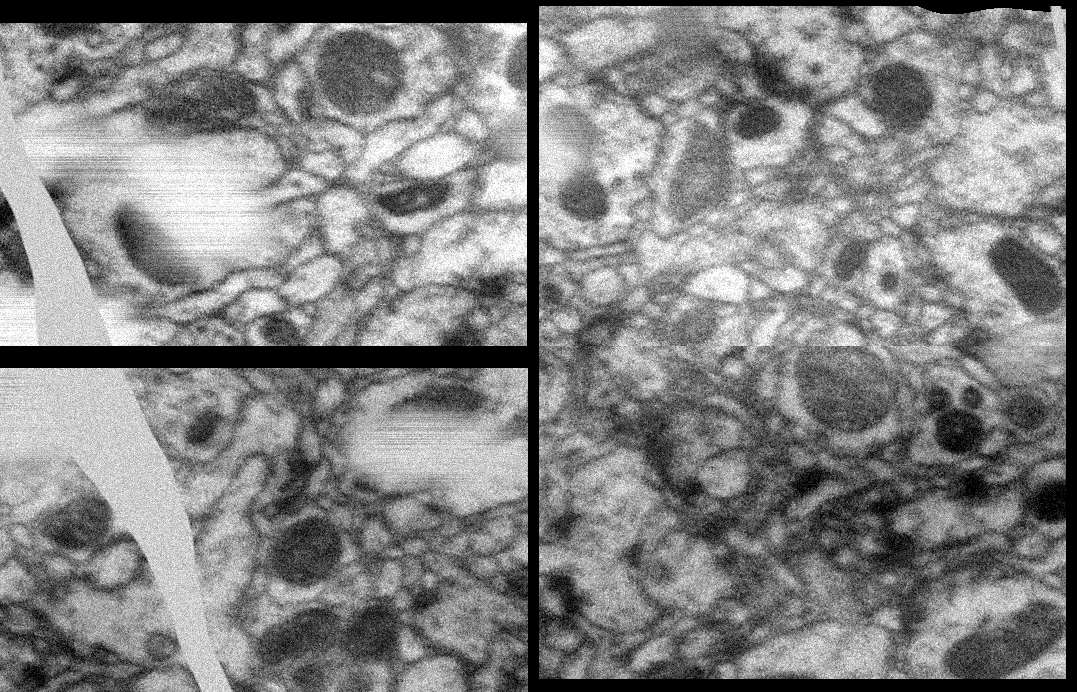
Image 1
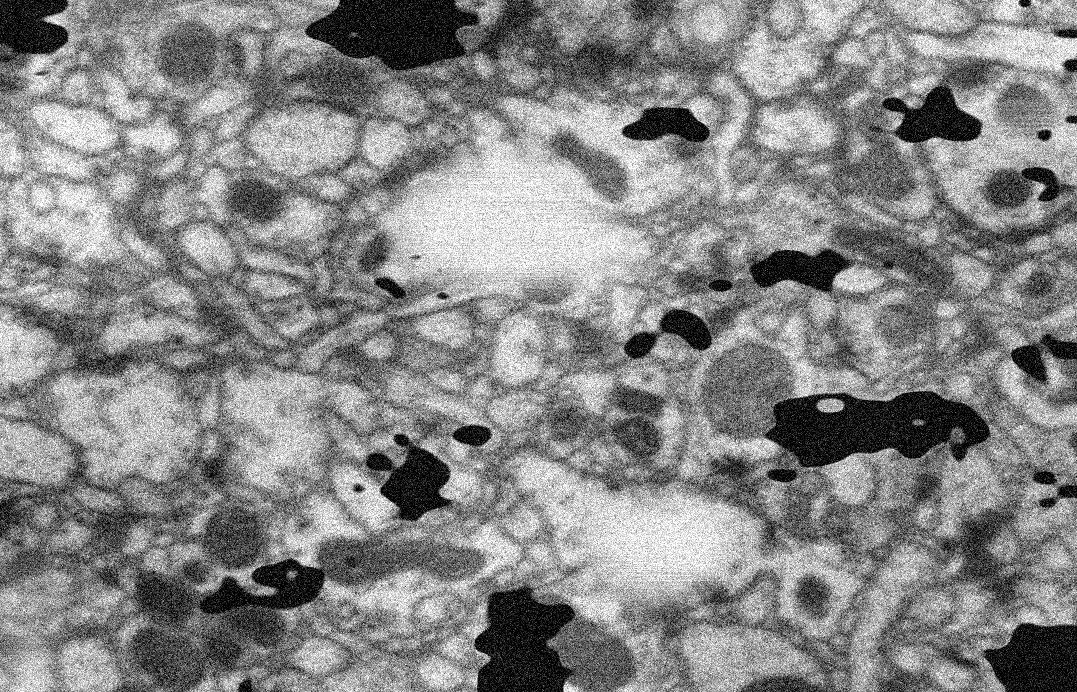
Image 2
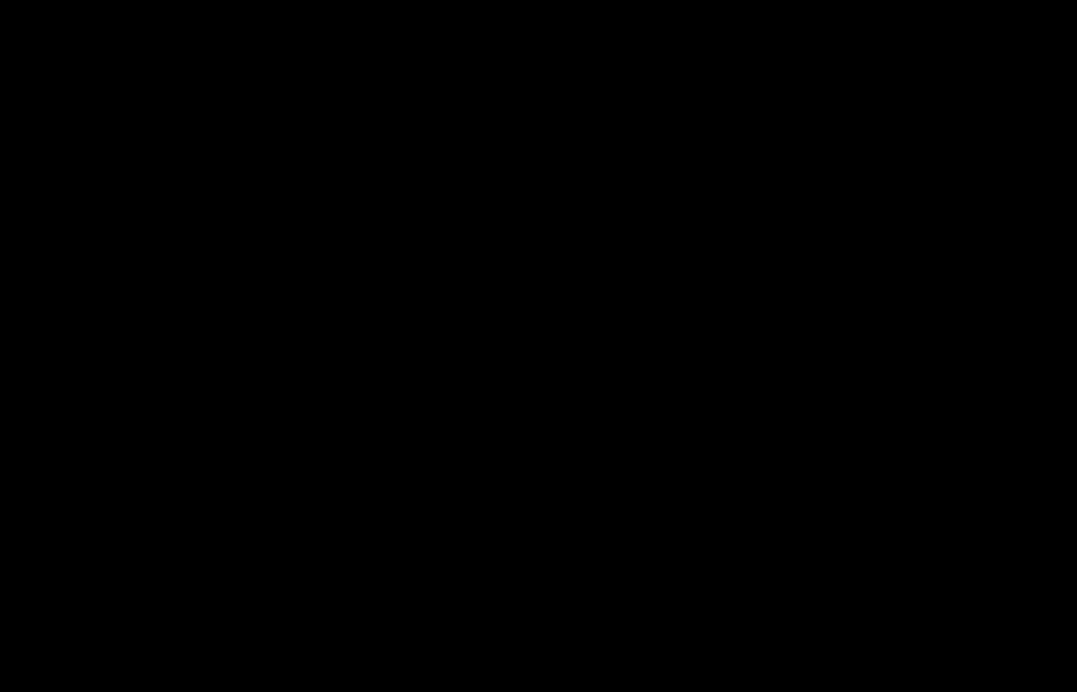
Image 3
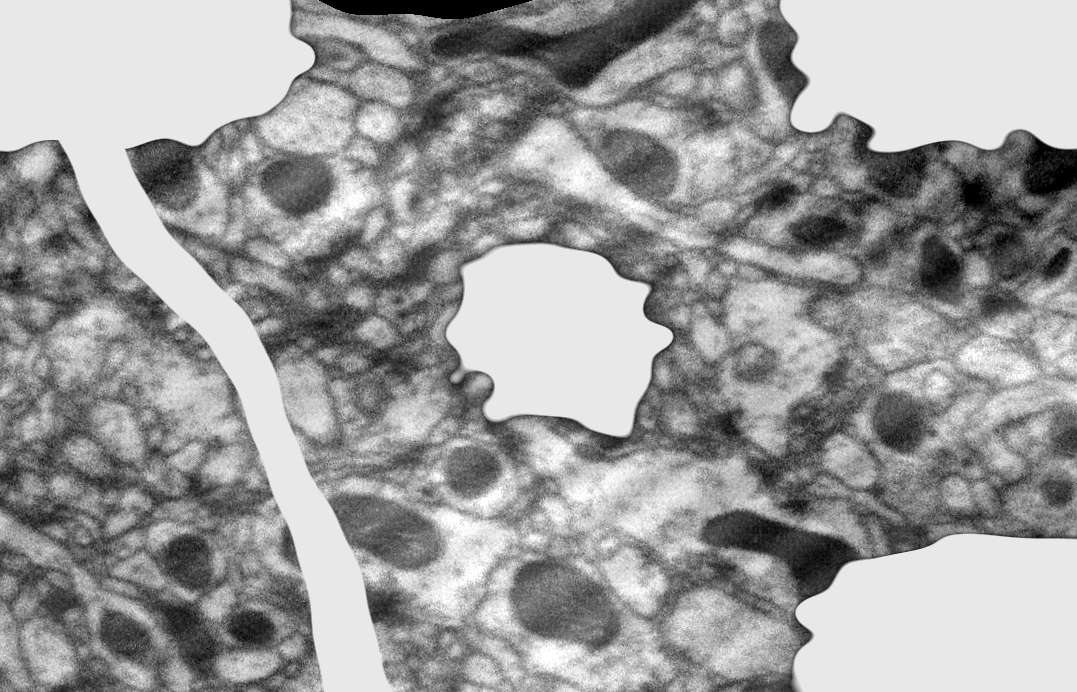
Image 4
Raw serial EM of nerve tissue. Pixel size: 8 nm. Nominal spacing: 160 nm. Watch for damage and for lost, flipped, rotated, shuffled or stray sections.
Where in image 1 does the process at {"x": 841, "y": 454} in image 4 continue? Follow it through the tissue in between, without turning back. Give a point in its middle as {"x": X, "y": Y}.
{"x": 727, "y": 474}

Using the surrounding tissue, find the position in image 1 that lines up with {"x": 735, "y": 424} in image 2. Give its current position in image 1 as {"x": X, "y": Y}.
{"x": 858, "y": 414}

